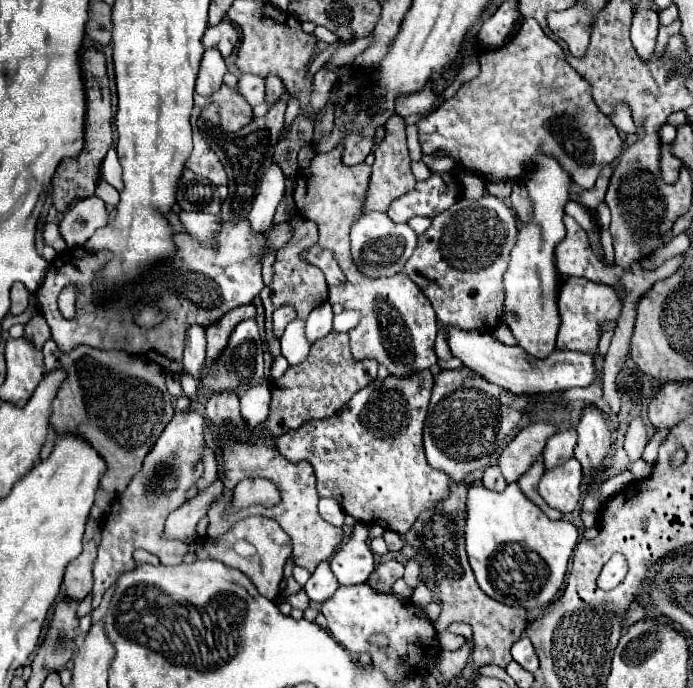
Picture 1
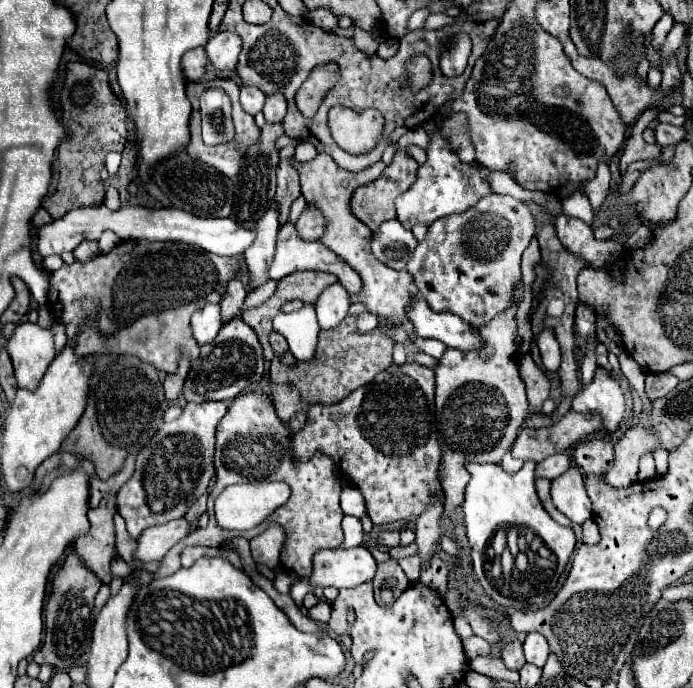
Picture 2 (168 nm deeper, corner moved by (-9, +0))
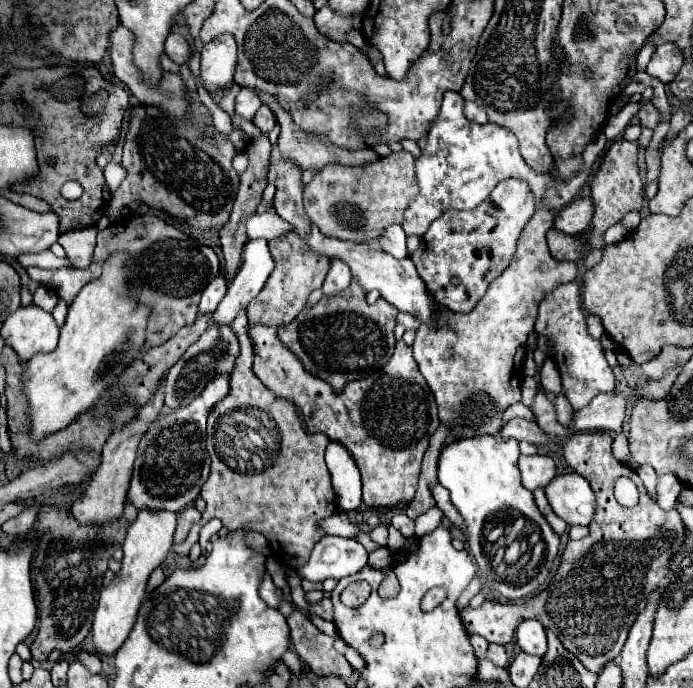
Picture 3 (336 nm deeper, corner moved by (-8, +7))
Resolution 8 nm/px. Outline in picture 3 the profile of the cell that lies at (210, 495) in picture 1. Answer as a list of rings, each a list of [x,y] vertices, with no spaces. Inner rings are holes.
[[[140,510],[138,518],[130,524],[126,540],[124,540],[124,560],[122,570],[114,576],[114,580],[100,592],[98,608],[92,622],[92,642],[98,654],[112,656],[126,642],[134,622],[138,608],[144,598],[146,582],[150,572],[164,562],[170,552],[172,536],[176,528],[176,514],[168,510]]]

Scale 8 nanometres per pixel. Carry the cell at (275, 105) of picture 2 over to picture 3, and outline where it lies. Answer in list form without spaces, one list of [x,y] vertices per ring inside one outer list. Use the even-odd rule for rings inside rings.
[[[260,106],[260,110],[254,116],[254,124],[262,130],[262,132],[270,132],[276,126],[276,116],[268,106]]]

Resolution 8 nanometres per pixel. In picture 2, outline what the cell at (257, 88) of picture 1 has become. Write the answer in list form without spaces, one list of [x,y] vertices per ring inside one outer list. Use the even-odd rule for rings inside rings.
[[[245,85],[241,87],[241,107],[245,109],[245,113],[257,115],[263,109],[263,103],[265,103],[265,95],[261,91]]]

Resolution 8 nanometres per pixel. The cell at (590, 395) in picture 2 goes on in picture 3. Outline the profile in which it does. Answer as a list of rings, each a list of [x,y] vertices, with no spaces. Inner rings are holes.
[[[568,282],[546,294],[538,308],[536,332],[546,334],[552,340],[550,356],[558,364],[562,376],[562,390],[566,390],[566,396],[572,406],[586,406],[594,396],[602,392],[614,392],[614,372],[604,358],[600,342],[594,340],[586,330],[584,312],[580,306],[580,288],[576,282]]]

